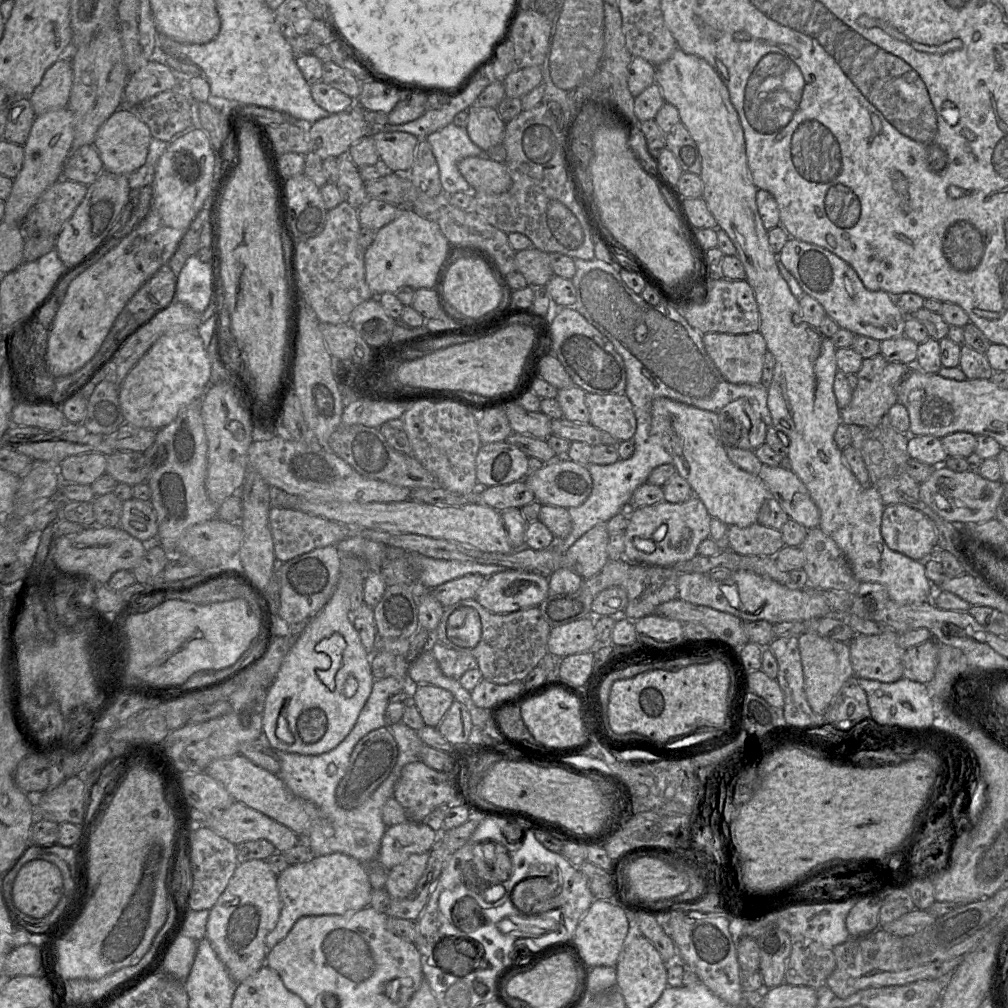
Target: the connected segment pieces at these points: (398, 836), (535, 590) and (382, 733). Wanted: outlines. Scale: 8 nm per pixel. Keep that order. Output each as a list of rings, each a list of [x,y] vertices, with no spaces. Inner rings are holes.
[[[407,820],[386,828],[377,857],[386,869],[404,862],[412,854],[430,852],[439,833],[426,822]]]
[[[507,569],[486,578],[474,599],[488,611],[504,614],[538,607],[549,594],[547,576]]]
[[[389,726],[380,727],[362,737],[350,757],[346,774],[336,788],[336,801],[344,809],[363,804],[375,789],[389,776],[398,758],[398,745]]]

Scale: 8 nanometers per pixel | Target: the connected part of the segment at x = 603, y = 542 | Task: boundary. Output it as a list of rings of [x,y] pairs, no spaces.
[[[597,524],[566,550],[565,567],[575,571],[583,580],[592,578],[609,561],[608,539],[606,524]]]

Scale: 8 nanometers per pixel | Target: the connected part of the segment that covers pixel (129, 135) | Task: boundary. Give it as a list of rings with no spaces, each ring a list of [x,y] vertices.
[[[121,107],[98,129],[93,145],[99,154],[105,171],[130,175],[144,167],[150,150],[151,140],[152,135],[149,127],[139,118],[134,110],[129,107]]]

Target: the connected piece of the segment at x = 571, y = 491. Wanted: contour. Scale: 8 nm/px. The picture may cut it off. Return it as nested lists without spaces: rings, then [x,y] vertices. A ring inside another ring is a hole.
[[[558,457],[558,459],[545,463],[541,469],[528,473],[521,481],[525,481],[534,493],[535,500],[541,505],[553,505],[566,509],[580,506],[592,490],[592,478],[587,467],[567,457]]]

